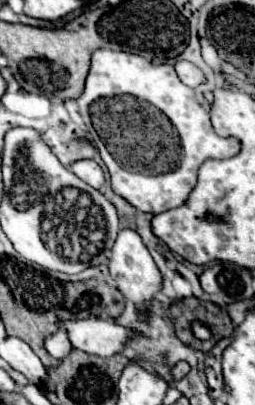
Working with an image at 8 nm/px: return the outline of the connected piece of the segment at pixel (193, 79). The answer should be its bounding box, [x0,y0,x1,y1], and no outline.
[176,61,206,87]

